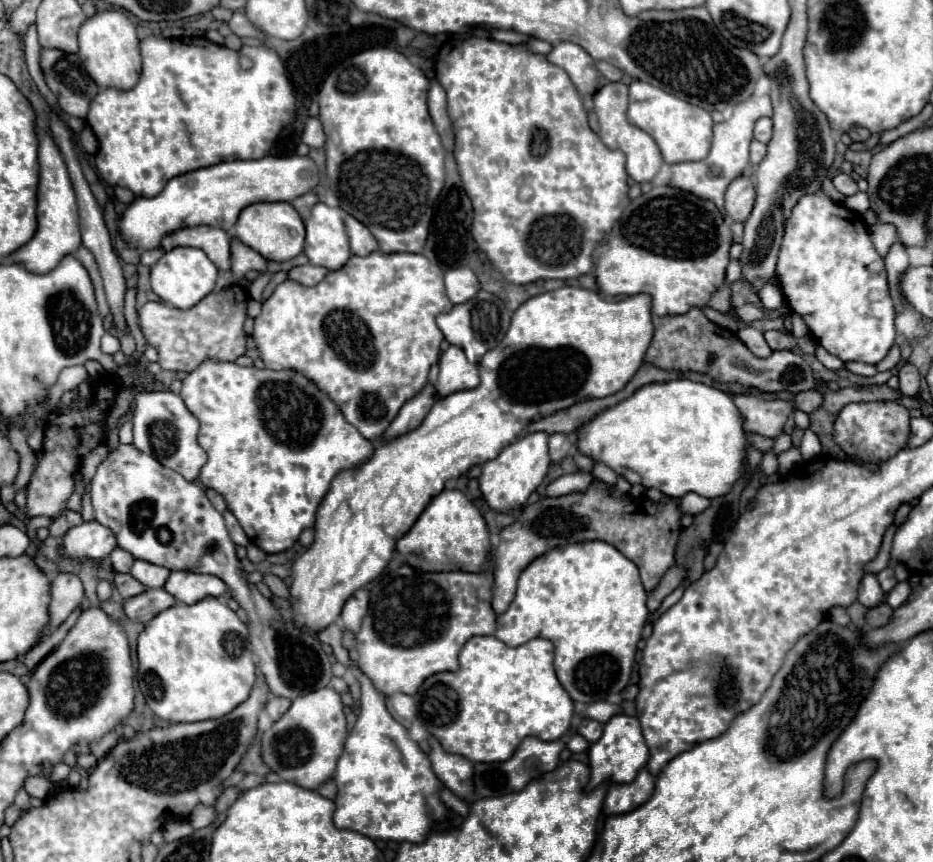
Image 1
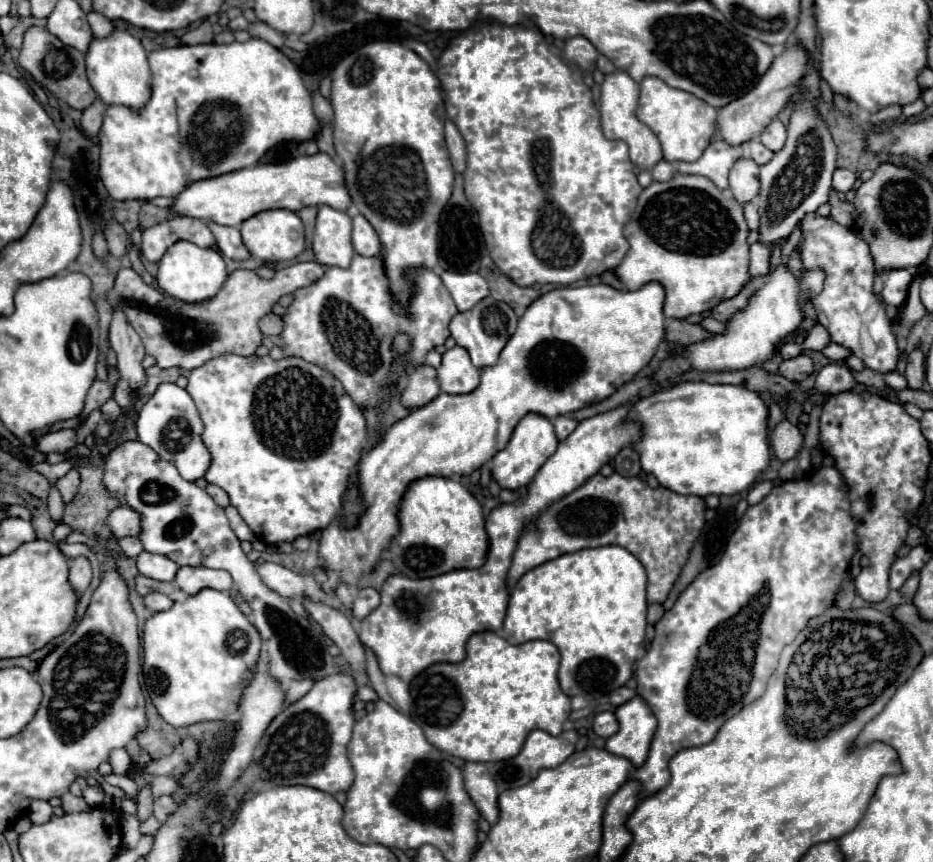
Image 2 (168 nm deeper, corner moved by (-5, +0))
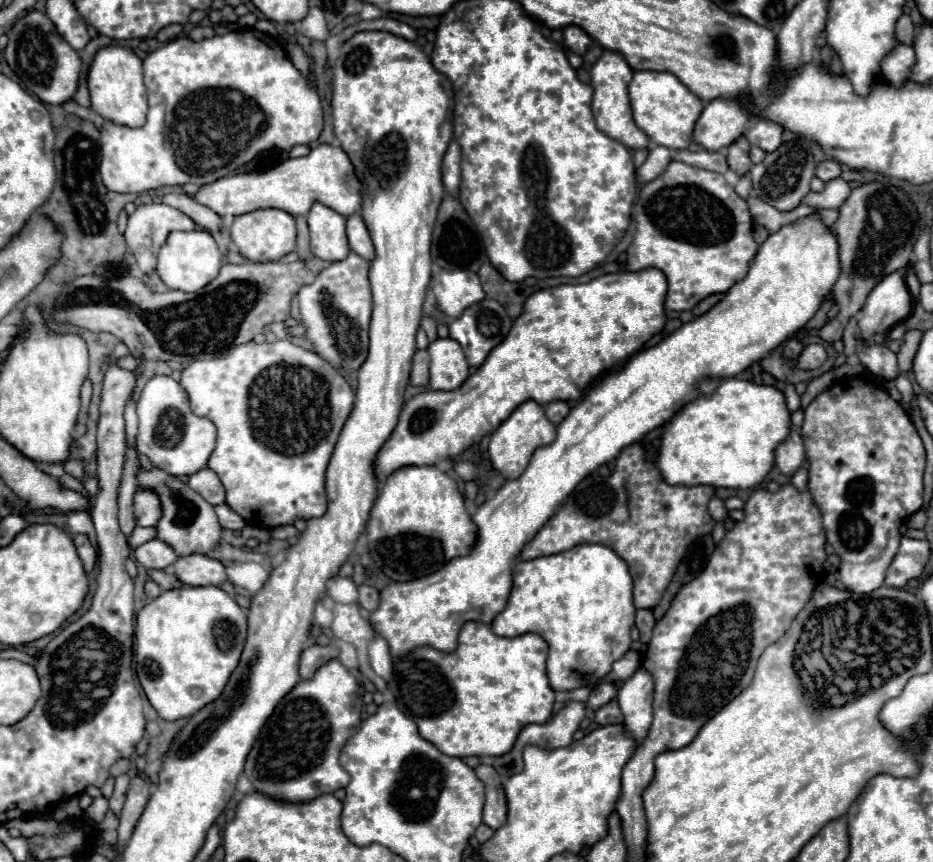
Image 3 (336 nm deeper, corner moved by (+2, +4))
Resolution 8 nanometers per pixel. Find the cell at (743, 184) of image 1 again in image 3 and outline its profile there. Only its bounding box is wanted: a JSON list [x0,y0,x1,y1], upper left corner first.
[726,138,752,176]

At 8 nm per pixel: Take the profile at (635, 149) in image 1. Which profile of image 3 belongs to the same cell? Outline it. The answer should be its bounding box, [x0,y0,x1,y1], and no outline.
[592,52,648,150]

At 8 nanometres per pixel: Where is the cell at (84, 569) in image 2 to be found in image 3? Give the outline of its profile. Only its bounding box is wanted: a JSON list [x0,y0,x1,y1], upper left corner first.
[72,534,96,574]

